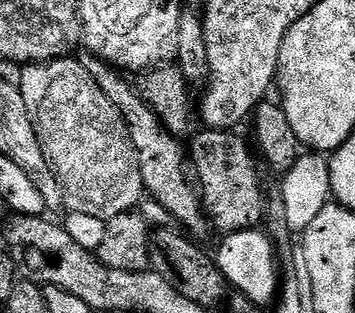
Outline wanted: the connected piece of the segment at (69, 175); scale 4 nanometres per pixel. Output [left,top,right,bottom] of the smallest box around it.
[18,56,146,222]

